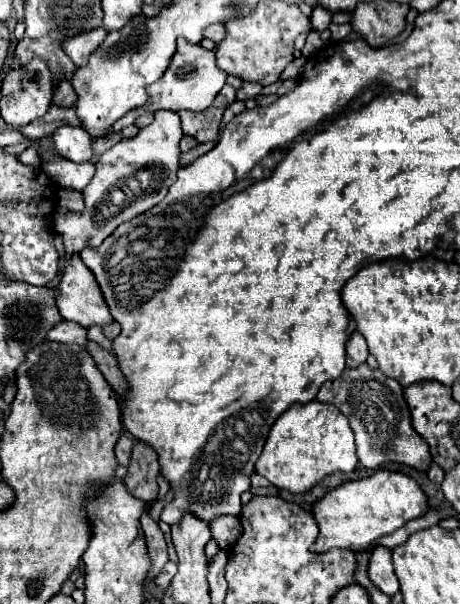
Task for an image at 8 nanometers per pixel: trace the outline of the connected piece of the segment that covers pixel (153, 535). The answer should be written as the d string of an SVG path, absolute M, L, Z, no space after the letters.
M145 513L141 517L141 527L143 527L143 533L147 537L147 551L149 551L149 557L153 561L149 573L147 573L147 579L153 579L161 569L163 565L169 561L167 559L167 543L163 539L163 533L161 529L157 527L157 523L149 517L149 513Z

